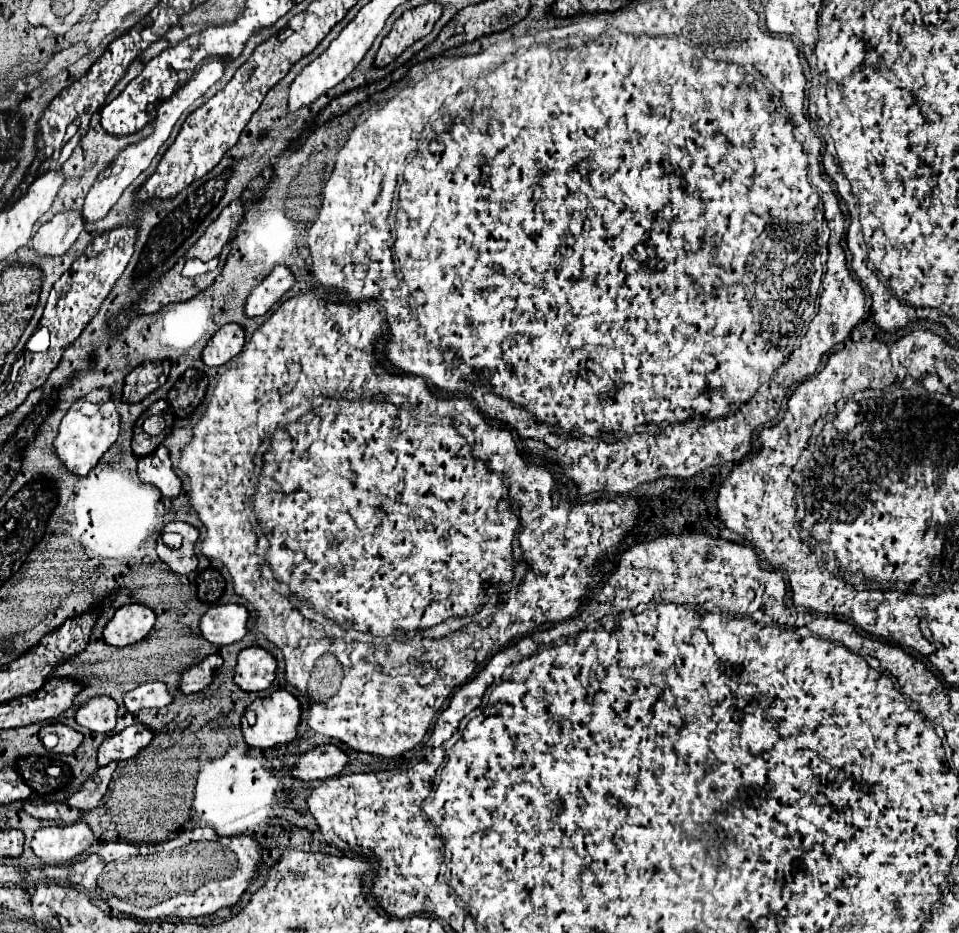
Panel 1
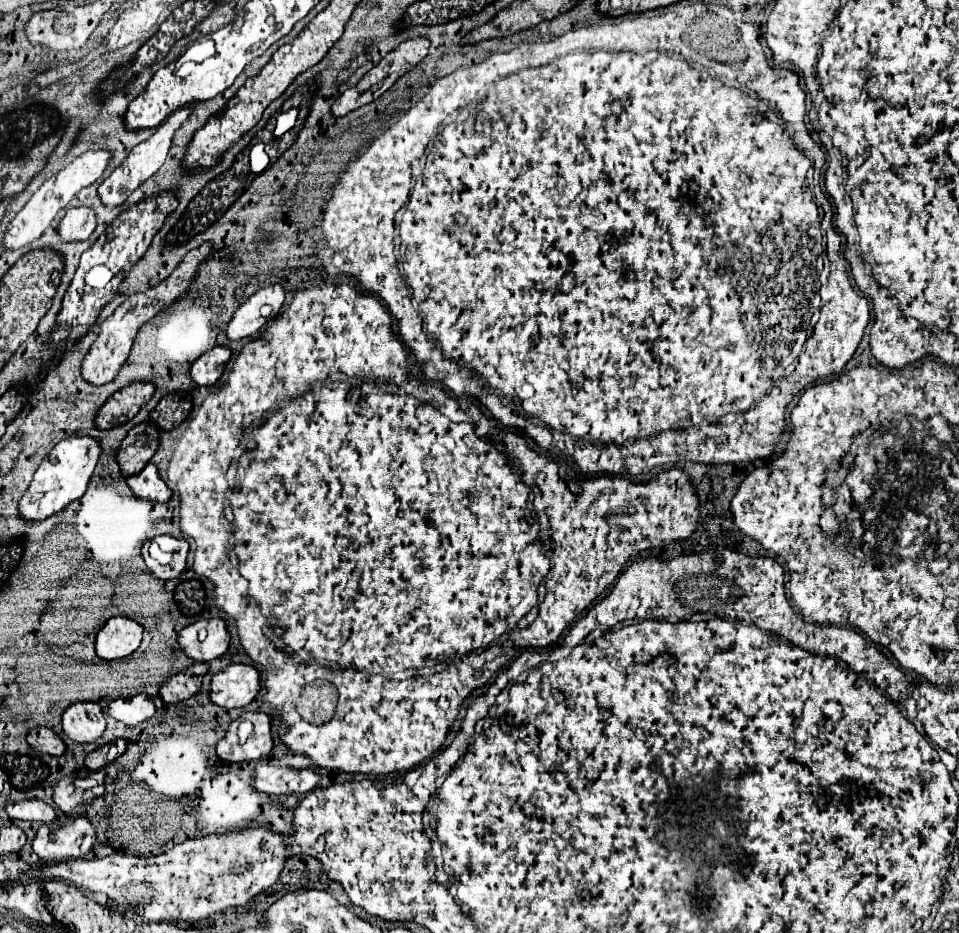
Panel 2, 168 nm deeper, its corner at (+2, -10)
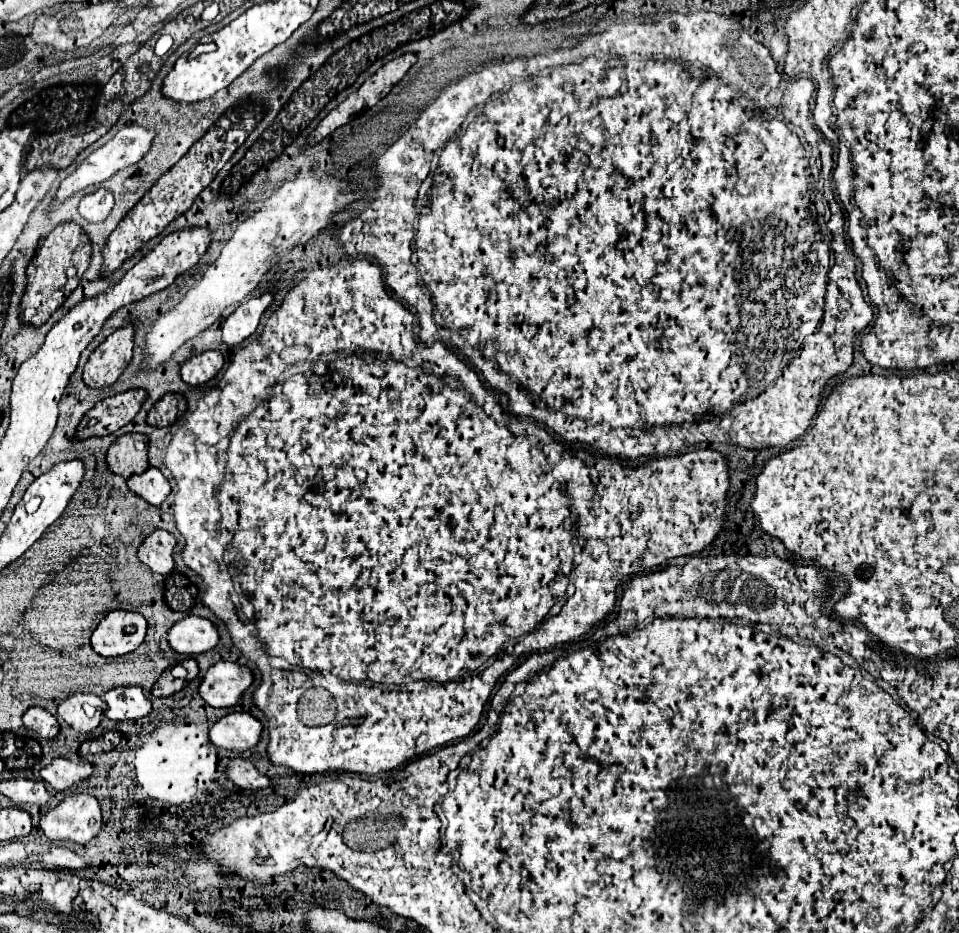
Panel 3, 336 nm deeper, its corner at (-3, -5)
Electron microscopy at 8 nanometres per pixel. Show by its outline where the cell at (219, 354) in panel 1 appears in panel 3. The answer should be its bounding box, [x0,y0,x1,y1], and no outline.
[182,351,224,385]

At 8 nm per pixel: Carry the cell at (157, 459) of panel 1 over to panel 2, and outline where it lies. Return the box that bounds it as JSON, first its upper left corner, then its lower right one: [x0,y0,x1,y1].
[127,462,171,502]

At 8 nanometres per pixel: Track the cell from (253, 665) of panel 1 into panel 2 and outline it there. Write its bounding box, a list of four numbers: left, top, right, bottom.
[211,664,259,708]

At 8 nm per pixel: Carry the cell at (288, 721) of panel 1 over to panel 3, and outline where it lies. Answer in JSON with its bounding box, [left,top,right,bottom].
[210,711,262,751]

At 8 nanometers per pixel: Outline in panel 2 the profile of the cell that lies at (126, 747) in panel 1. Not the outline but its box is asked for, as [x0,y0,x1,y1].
[85,738,129,770]

